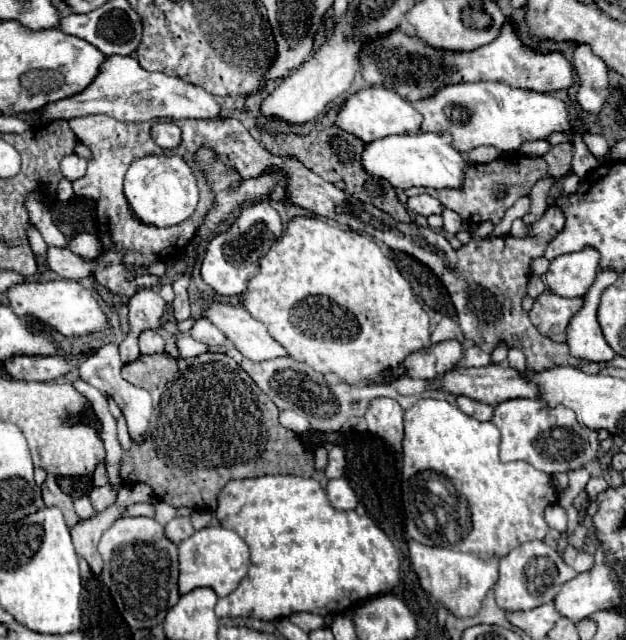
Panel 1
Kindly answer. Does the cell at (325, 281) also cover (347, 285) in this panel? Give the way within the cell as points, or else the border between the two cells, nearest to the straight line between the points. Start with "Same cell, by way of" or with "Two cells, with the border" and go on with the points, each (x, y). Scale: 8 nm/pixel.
Same cell, by way of (336, 276)

